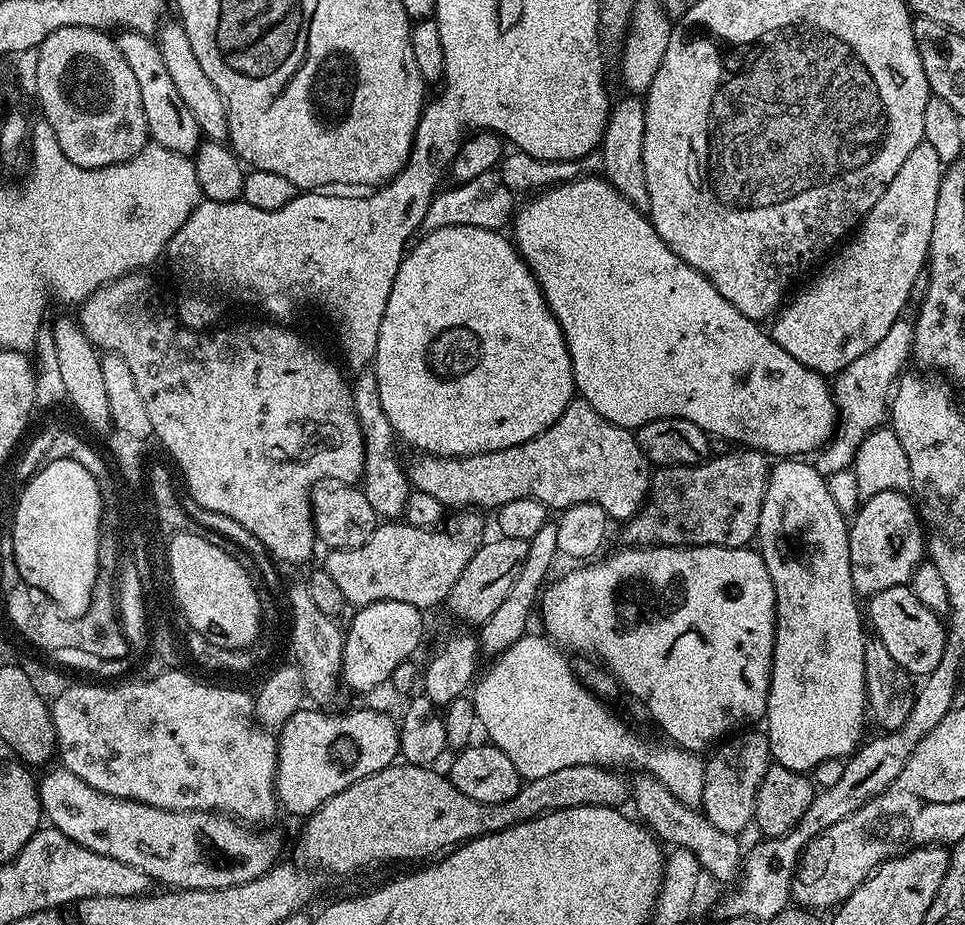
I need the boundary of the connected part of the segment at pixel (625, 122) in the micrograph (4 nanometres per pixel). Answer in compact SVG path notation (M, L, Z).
M625 95L625 100L620 100L611 105L608 113L608 126L604 131L603 141L598 149L598 157L604 163L603 179L626 198L638 209L647 214L650 210L650 193L646 191L646 170L642 166L642 138L646 134L646 114L644 101L635 95Z

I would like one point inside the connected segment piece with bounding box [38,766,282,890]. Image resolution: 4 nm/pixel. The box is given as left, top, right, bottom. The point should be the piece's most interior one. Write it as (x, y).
(180, 850)

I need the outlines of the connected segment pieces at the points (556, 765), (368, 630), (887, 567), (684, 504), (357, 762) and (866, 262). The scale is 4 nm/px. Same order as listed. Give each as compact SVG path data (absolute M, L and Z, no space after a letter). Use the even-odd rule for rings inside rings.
M525 634L518 638L510 647L497 655L492 665L483 672L482 675L475 681L474 684L474 703L476 706L476 719L479 727L484 728L484 732L489 741L495 744L497 748L501 748L506 754L506 758L510 758L510 762L514 762L514 770L517 777L524 780L533 780L534 778L542 778L542 774L554 774L554 770L562 770L565 766L574 766L575 764L603 764L605 766L624 766L620 764L630 764L634 770L641 772L649 772L654 778L658 778L658 782L662 782L662 786L666 786L666 790L670 790L670 794L674 794L674 798L678 798L678 802L682 802L686 806L699 809L702 800L702 782L704 781L704 765L705 759L695 752L687 752L685 748L677 748L675 746L667 746L662 748L658 744L651 744L648 740L643 740L626 721L620 716L615 716L610 709L607 708L605 701L596 693L591 692L589 688L585 688L583 683L568 669L569 657L553 641L549 640L547 635L539 634L540 636L532 636Z
M383 600L363 605L344 632L344 653L340 675L343 687L356 692L372 692L379 684L387 685L394 670L411 661L420 648L424 636L424 616L421 609L410 602Z
M903 491L876 493L865 499L851 517L848 536L852 585L856 593L864 598L871 598L882 590L907 585L926 556L926 533L917 505Z
M741 447L725 456L693 465L665 465L652 474L648 499L623 525L624 544L661 548L722 546L743 548L757 539L770 460L763 452Z
M301 706L297 712L290 714L286 723L279 725L278 728L278 759L276 762L276 792L278 804L281 809L293 812L299 818L307 818L316 809L321 808L334 794L346 790L354 781L366 778L370 774L378 774L378 770L386 770L391 764L397 763L400 756L400 730L395 719L391 720L384 712L379 712L376 708L352 708L349 712L328 712L332 710L321 710L316 706Z
M926 139L914 146L894 182L886 186L886 194L874 202L847 243L827 261L820 277L776 313L770 335L790 358L798 358L802 366L832 378L889 333L890 326L909 307L914 278L928 263L934 206L938 206L938 186L945 167Z

